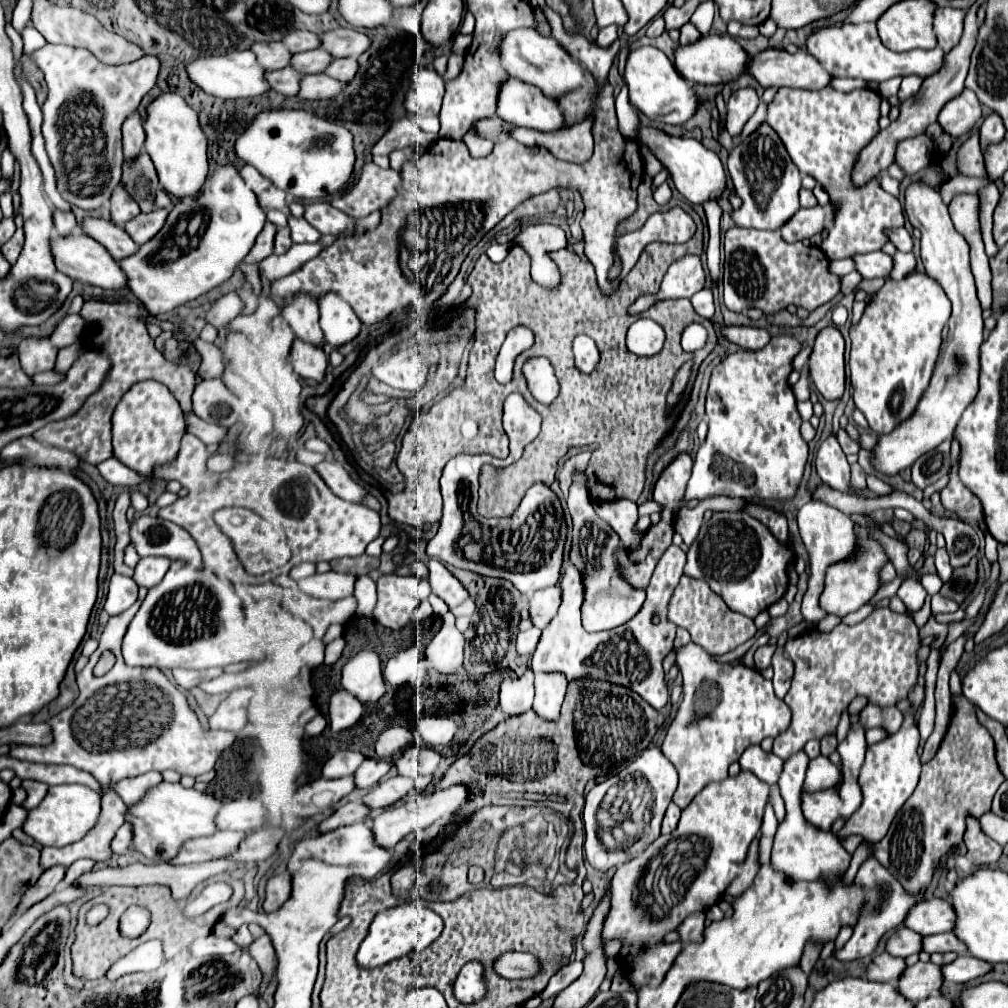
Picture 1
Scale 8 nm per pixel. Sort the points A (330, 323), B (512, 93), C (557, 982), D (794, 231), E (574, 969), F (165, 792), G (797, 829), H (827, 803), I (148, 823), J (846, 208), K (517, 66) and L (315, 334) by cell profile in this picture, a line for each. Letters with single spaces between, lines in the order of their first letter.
A
B
C E
D
F I
G
H
J
K
L

